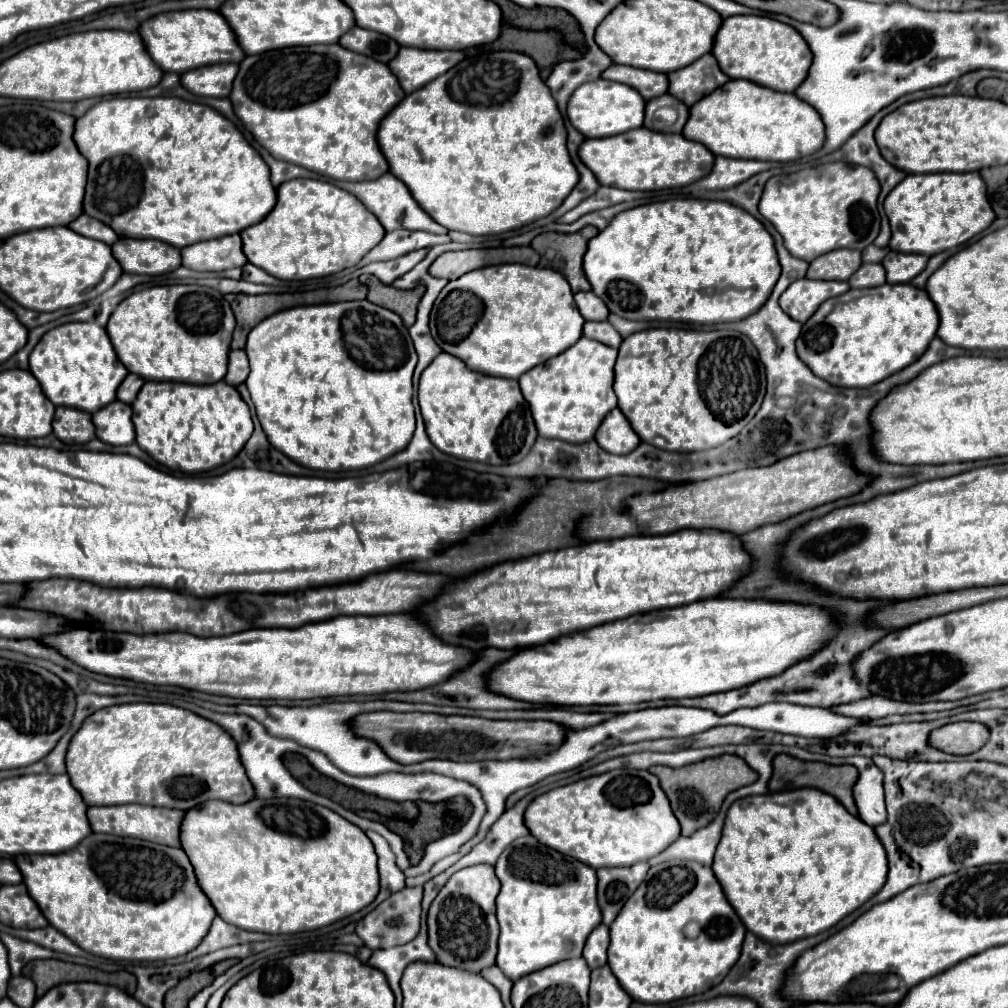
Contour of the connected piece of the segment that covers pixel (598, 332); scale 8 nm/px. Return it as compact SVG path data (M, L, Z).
M606 320L604 322L584 322L584 336L596 342L602 342L606 346L612 346L612 348L618 348L622 342L620 334Z

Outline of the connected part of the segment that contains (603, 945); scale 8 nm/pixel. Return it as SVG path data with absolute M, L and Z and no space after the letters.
M600 924L586 940L586 946L584 946L584 960L588 962L588 966L594 970L594 968L600 968L606 964L606 950L610 946L610 934L608 934L608 926Z

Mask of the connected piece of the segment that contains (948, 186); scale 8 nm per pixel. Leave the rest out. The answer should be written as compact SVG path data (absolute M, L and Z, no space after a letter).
M978 172L908 174L886 196L884 210L892 228L890 250L926 256L968 242L996 218L986 198L986 184Z

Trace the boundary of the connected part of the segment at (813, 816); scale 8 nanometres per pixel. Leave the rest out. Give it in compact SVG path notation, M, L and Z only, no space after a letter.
M802 788L736 800L726 814L712 870L746 930L760 936L760 940L788 944L832 928L876 896L886 882L888 862L872 826L852 816L834 796Z

